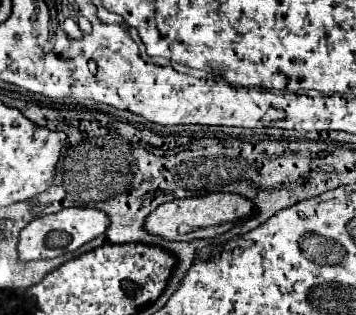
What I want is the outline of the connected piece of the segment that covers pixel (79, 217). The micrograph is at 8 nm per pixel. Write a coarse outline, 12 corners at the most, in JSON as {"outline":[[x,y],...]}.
{"outline":[[69,207],[33,219],[19,257],[53,259],[107,231],[107,215]]}

